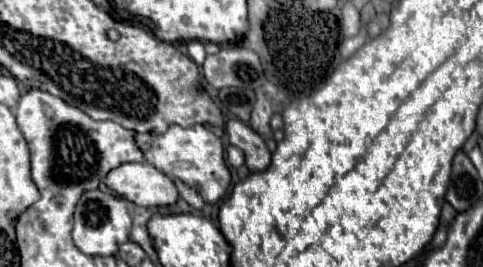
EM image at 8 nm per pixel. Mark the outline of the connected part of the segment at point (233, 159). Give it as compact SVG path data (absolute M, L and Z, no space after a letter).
M231 146L231 148L227 150L227 162L229 162L233 168L239 168L239 166L245 162L243 150L239 150L237 146Z

